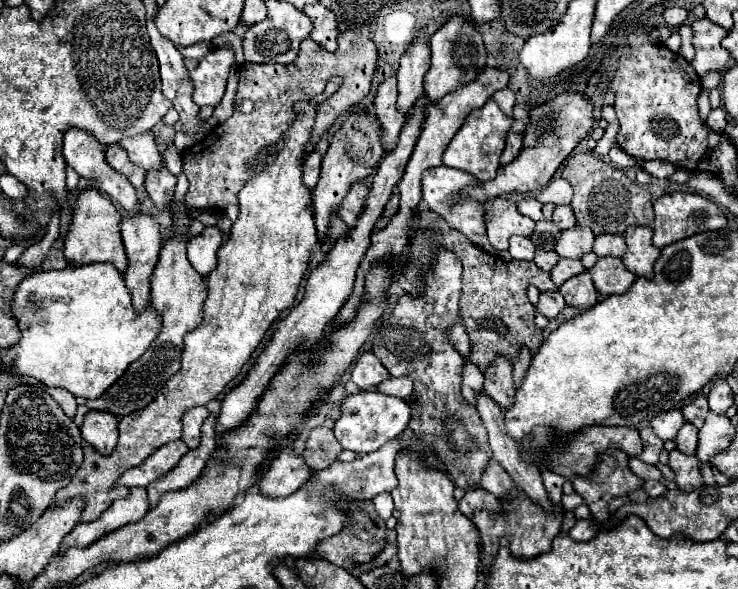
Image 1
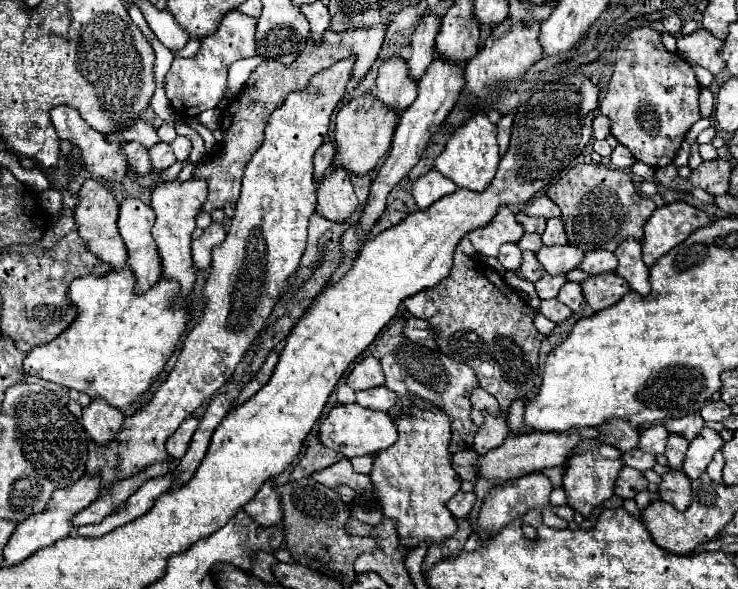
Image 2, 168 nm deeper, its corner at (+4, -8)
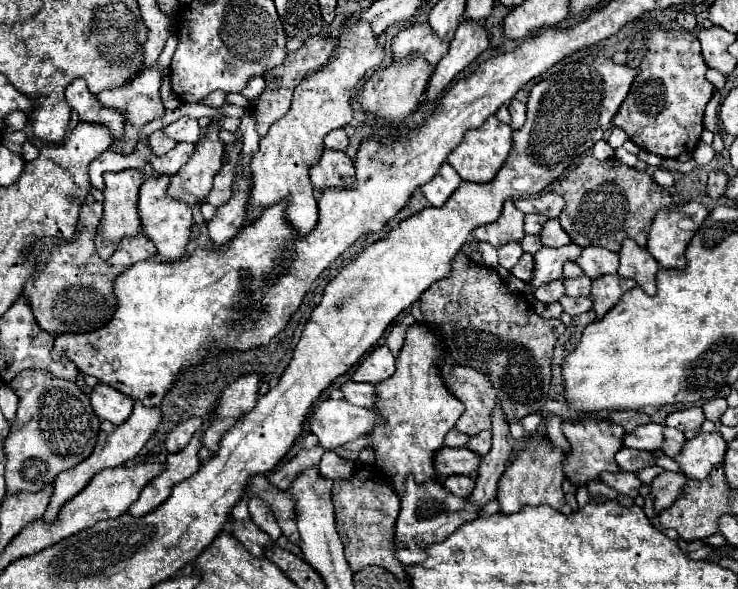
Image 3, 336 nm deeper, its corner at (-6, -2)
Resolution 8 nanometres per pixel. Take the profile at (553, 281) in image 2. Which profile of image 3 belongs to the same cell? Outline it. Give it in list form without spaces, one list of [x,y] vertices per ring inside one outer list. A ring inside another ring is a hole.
[[[562,280],[548,282],[548,284],[540,286],[538,290],[534,290],[534,298],[536,298],[538,302],[544,302],[544,304],[558,302],[560,296],[564,296],[564,284],[562,284]]]

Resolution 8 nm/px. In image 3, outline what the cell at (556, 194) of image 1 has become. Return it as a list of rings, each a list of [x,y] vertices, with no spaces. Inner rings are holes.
[[[542,192],[530,198],[516,200],[516,208],[524,214],[544,214],[548,218],[558,218],[564,208],[564,200],[554,192]]]

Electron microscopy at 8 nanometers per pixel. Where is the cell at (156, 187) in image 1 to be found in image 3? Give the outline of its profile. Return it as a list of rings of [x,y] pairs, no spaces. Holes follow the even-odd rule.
[[[180,118],[176,122],[172,122],[170,126],[164,128],[164,132],[174,138],[176,142],[196,142],[198,136],[200,136],[200,126],[198,126],[198,120],[196,118]]]

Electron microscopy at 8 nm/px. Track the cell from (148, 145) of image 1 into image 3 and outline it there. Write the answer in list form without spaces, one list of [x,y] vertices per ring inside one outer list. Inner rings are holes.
[[[170,34],[170,38],[166,40],[166,46],[164,46],[164,52],[160,54],[158,62],[154,66],[144,66],[142,68],[142,74],[138,74],[138,78],[132,78],[126,86],[120,86],[120,88],[114,88],[114,90],[102,90],[98,94],[98,100],[106,106],[112,106],[112,108],[118,108],[118,106],[124,106],[124,108],[118,108],[120,114],[126,118],[128,124],[132,126],[144,126],[148,122],[152,122],[154,118],[160,118],[164,116],[164,106],[160,102],[160,82],[162,82],[162,72],[168,70],[170,66],[170,60],[176,52],[176,46],[178,46],[178,36],[176,34]]]

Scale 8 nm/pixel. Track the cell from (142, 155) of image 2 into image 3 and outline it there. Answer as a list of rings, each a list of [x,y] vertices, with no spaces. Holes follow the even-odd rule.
[[[158,130],[158,132],[154,132],[154,134],[150,136],[150,150],[152,150],[156,156],[166,154],[166,152],[172,150],[174,146],[176,146],[176,142],[174,142],[170,136],[166,136],[162,130]]]

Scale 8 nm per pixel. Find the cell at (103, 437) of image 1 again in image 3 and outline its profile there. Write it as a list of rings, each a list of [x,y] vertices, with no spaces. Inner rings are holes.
[[[98,382],[92,388],[90,402],[100,420],[108,420],[116,426],[122,424],[130,416],[132,406],[134,406],[134,402],[126,394],[122,394],[120,390],[114,390],[112,386],[106,386],[102,382]]]

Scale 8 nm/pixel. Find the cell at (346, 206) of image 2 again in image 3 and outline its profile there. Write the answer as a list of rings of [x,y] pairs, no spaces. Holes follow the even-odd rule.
[[[324,148],[318,164],[310,166],[310,180],[316,190],[324,190],[330,186],[348,186],[354,182],[354,164],[340,150]]]

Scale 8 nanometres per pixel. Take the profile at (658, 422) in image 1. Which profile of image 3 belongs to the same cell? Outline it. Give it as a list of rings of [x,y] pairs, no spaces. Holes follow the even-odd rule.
[[[646,424],[646,426],[638,426],[638,430],[626,432],[624,434],[624,446],[626,448],[634,448],[634,450],[648,450],[648,452],[656,452],[662,444],[662,424]]]

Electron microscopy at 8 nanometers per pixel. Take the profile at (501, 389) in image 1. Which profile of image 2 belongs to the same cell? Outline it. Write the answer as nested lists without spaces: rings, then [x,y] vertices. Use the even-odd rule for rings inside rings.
[[[500,412],[498,416],[494,414],[484,414],[484,424],[480,426],[476,438],[474,438],[474,450],[478,454],[488,454],[490,450],[498,448],[506,438],[508,438],[508,420],[506,414]]]

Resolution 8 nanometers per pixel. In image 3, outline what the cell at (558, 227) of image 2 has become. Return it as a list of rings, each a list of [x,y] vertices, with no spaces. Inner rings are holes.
[[[548,220],[540,232],[540,240],[544,246],[550,246],[550,248],[558,248],[558,246],[566,246],[570,244],[572,240],[568,238],[568,234],[562,230],[560,222],[558,220]]]

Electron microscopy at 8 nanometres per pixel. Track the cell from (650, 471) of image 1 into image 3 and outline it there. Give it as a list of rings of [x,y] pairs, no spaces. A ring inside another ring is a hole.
[[[604,472],[600,474],[600,480],[604,484],[608,484],[610,488],[614,488],[618,494],[624,494],[624,496],[630,496],[630,498],[636,498],[638,496],[638,488],[642,486],[642,482],[636,478],[636,474],[630,474],[630,472]]]

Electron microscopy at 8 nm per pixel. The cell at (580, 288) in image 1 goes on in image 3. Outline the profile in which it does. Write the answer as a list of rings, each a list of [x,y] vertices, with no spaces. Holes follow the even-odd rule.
[[[586,276],[580,278],[564,278],[564,288],[568,296],[590,296],[592,280]]]

